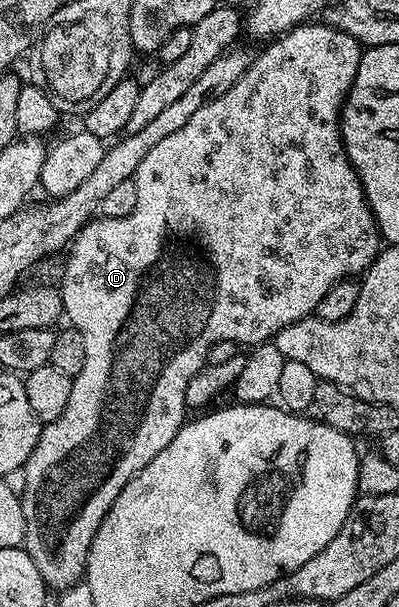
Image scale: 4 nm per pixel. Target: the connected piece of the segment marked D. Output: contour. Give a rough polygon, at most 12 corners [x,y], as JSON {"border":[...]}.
{"border":[[362,46],[255,53],[58,281],[86,362],[22,547],[85,579],[214,342],[382,250],[344,153]]}

